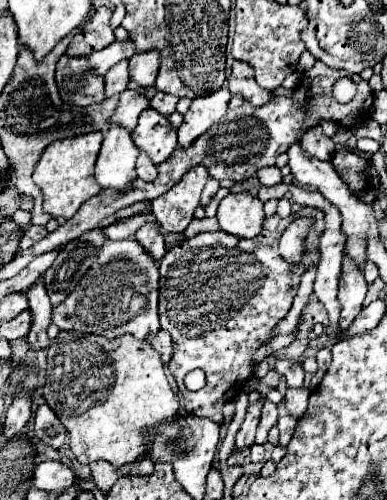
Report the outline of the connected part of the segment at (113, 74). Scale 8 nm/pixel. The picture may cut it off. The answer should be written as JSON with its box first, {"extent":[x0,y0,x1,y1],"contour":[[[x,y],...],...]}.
{"extent":[105,61,129,97],"contour":[[[123,61],[105,73],[105,95],[111,97],[121,93],[127,87],[127,83],[129,83],[129,61]]]}

